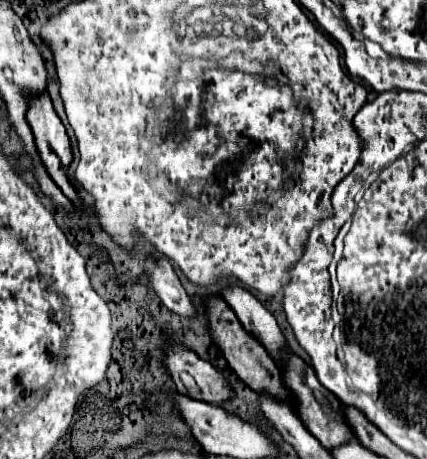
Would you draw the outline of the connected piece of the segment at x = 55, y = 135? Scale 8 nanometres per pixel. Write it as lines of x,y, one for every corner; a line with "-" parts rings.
47,92
41,94
41,96
37,96
35,100
31,100
29,110
27,110
27,122
29,122
31,130
33,130
35,146
37,146
37,150
39,150
39,156
41,156
41,160
43,160
43,164
45,164
49,176
51,176
53,182
63,190
63,194
65,194
77,208
81,208
81,200
79,200
79,196
77,196
77,192
75,192
75,188
71,186
69,176
67,176
69,166
71,166
71,162
73,162
73,150
71,150
71,144
69,144
69,136
67,136
67,132
65,132
63,122
61,122
59,116
55,114
53,104
51,104

